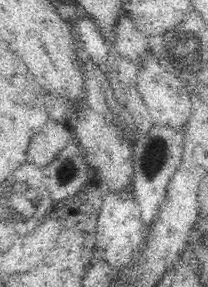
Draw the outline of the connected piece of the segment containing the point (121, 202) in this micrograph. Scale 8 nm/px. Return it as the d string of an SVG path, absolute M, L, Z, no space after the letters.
M104 188L102 196L103 202L96 220L96 245L93 260L99 261L101 259L107 265L111 265L111 268L116 269L125 265L132 258L139 242L143 240L141 237L143 234L141 213L131 189L125 190L125 192L115 192Z

